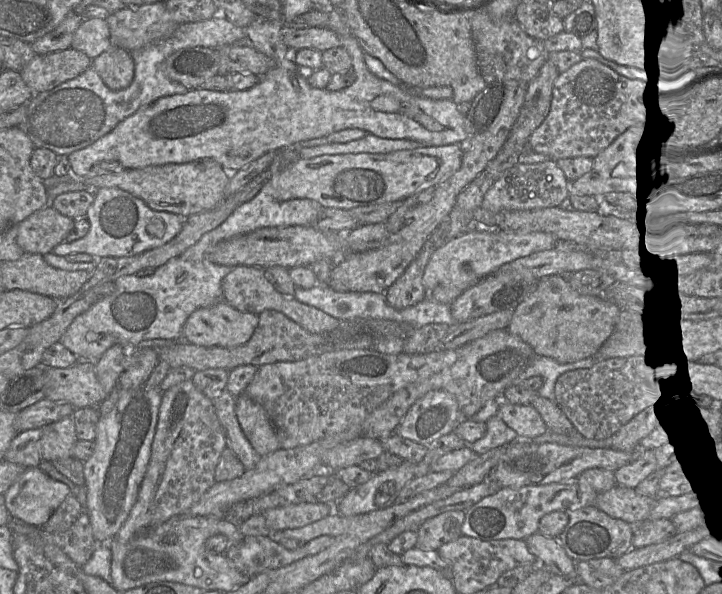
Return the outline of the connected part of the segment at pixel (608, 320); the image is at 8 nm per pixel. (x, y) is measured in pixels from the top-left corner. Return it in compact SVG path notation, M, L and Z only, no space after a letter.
M561 275L539 279L532 292L512 313L506 330L529 345L535 355L560 364L588 358L598 351L613 332L620 309L593 295L575 291Z

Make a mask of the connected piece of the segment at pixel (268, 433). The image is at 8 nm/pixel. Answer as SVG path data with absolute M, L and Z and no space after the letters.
M245 393L236 397L236 416L253 449L265 457L281 449L274 425L265 409Z

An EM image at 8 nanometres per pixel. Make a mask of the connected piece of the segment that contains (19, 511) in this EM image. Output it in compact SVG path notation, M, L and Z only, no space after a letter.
M36 467L24 470L5 492L4 500L10 517L19 519L29 525L42 527L70 493L71 490L66 484L52 479Z

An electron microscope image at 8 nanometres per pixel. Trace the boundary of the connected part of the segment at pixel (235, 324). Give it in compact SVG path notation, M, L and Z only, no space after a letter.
M221 300L192 313L183 326L182 339L188 344L199 347L238 347L249 341L258 322L258 315L240 312L232 308L225 300Z

